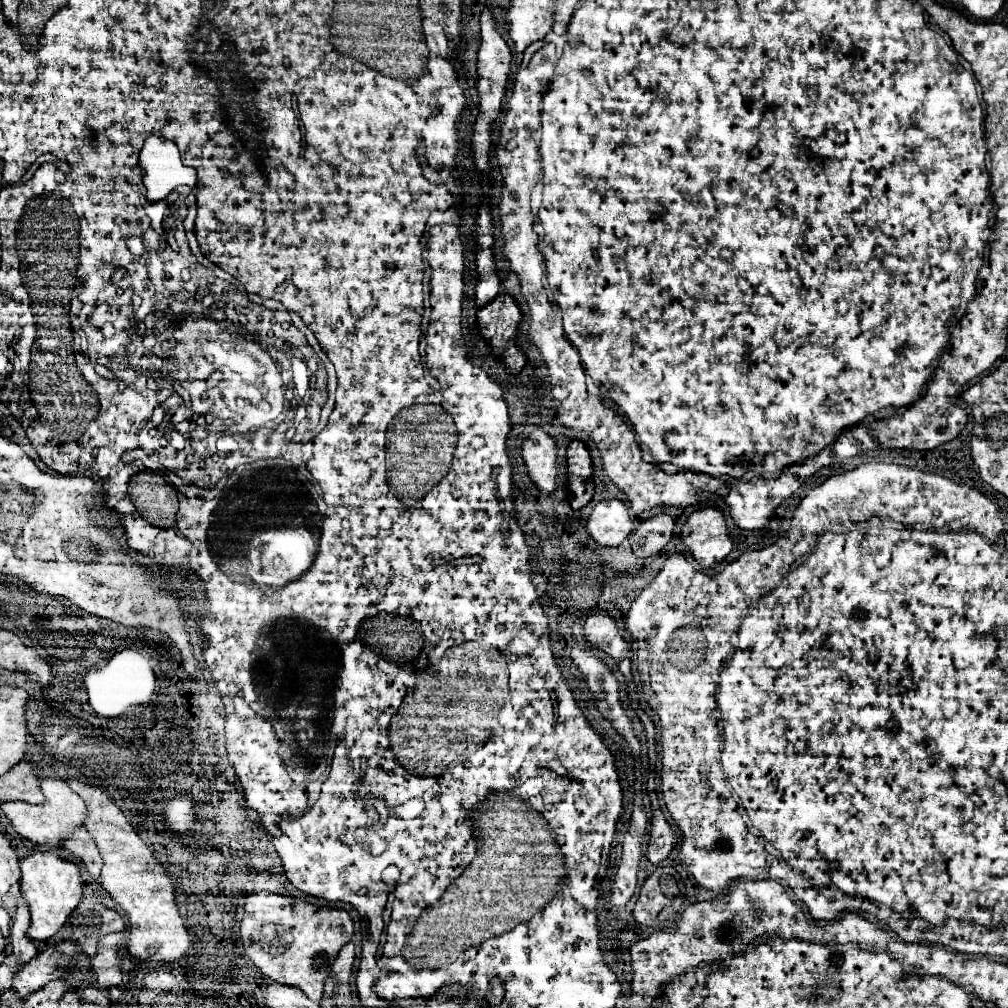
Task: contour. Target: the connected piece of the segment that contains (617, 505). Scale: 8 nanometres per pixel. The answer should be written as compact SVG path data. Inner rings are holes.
M603 500L591 510L585 528L599 546L619 546L633 532L633 526L625 502Z

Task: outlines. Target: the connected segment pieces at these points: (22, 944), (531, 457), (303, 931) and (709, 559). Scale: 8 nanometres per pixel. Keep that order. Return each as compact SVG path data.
M19 896L15 924L11 926L11 946L13 946L13 956L19 966L31 962L37 956L37 948L27 938L27 926L29 926L29 910L25 908L23 896Z
M535 428L525 438L521 450L523 450L523 460L525 460L531 482L543 494L551 494L555 490L555 480L557 480L555 440L549 434L545 434L541 428Z
M255 892L245 900L241 942L245 954L265 978L289 986L299 986L307 998L319 1002L323 982L339 950L353 936L353 920L345 910L307 904L299 898L271 892Z
M717 508L695 510L685 520L679 538L703 568L713 568L733 550L733 542L725 526L725 516Z

